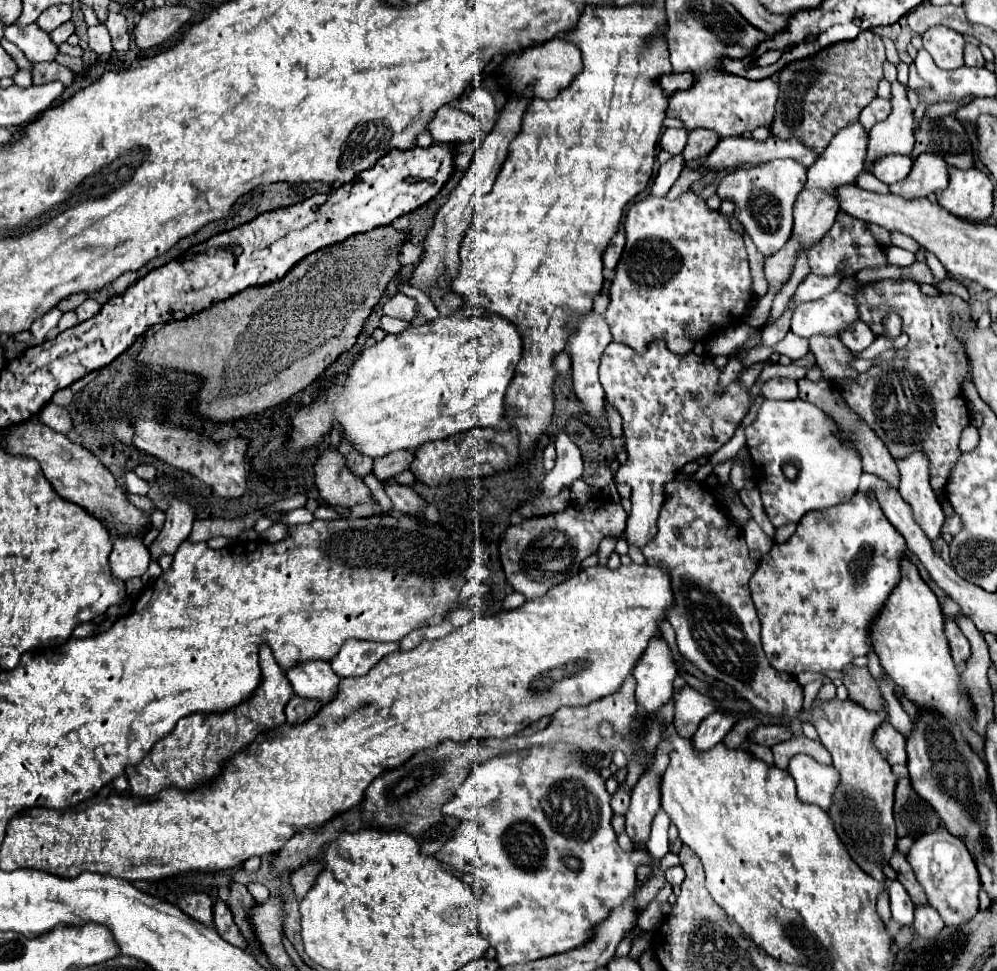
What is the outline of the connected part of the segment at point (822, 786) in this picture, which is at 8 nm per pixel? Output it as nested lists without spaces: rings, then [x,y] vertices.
[[[798,753],[790,759],[788,773],[796,783],[798,799],[802,803],[818,805],[824,811],[830,807],[838,785],[838,771],[832,765],[824,765],[810,755]]]

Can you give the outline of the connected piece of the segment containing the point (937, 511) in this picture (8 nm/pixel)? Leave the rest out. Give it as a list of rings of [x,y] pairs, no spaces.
[[[912,453],[906,459],[898,459],[896,463],[900,469],[898,493],[910,505],[914,513],[914,521],[918,521],[918,525],[930,537],[930,541],[936,541],[944,525],[944,513],[930,487],[930,477],[928,477],[930,463],[926,455]]]

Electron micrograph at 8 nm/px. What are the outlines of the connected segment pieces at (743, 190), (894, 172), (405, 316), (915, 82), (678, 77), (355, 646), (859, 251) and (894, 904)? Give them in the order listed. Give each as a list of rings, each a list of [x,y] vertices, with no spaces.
[[[778,159],[752,169],[738,169],[726,175],[718,185],[718,197],[734,201],[734,217],[742,223],[756,249],[772,255],[790,239],[792,233],[792,205],[806,183],[806,169],[794,159]]]
[[[884,155],[874,163],[872,175],[876,179],[880,179],[882,183],[890,185],[896,181],[902,181],[912,167],[912,159],[910,157],[902,157],[902,155]]]
[[[392,297],[386,305],[384,305],[384,315],[394,317],[408,322],[412,322],[416,315],[417,302],[412,297]]]
[[[914,63],[909,66],[908,77],[908,86],[910,89],[917,90],[929,87],[929,84],[919,77]]]
[[[668,73],[662,77],[662,91],[666,91],[666,97],[678,89],[690,89],[690,73]]]
[[[344,641],[340,653],[330,661],[338,677],[360,677],[366,675],[382,657],[400,649],[400,643],[380,641]]]
[[[838,213],[830,233],[808,251],[808,263],[814,275],[836,275],[836,273],[850,275],[858,273],[864,267],[882,267],[888,261],[884,247],[878,241],[874,241],[874,235],[870,233],[864,221],[858,221],[846,213]]]
[[[892,881],[888,885],[888,893],[891,916],[902,925],[912,925],[914,904],[908,893],[906,893],[906,889],[898,881]]]

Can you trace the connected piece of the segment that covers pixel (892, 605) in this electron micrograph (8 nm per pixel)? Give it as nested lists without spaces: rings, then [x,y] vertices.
[[[910,559],[900,561],[900,583],[890,593],[878,621],[874,621],[874,637],[870,637],[882,669],[902,687],[904,695],[920,707],[936,709],[950,721],[972,721],[974,711],[970,699],[960,691],[960,673],[950,657],[948,639],[944,635],[944,615],[934,591],[922,581]]]

